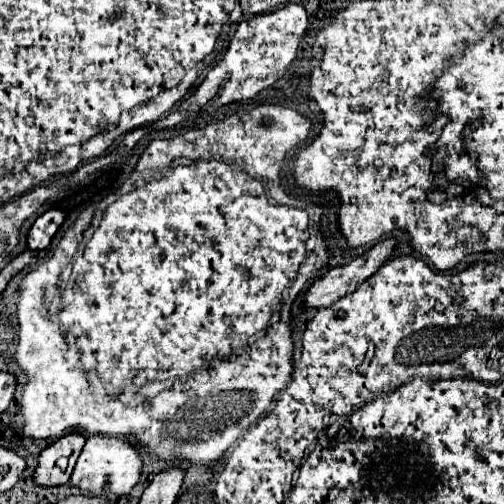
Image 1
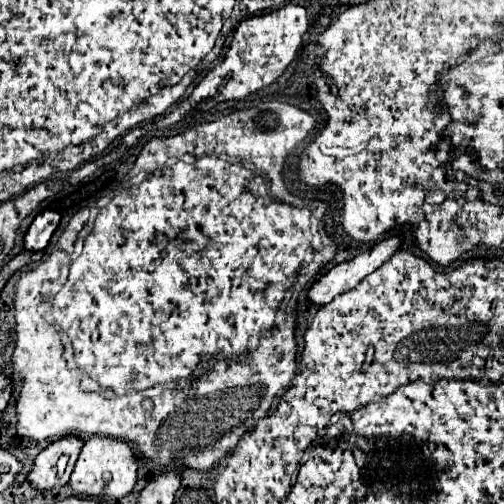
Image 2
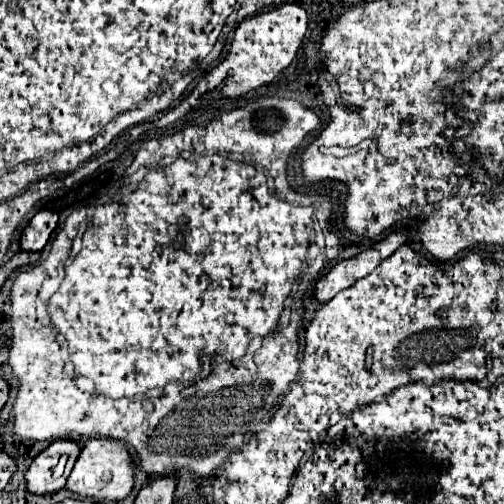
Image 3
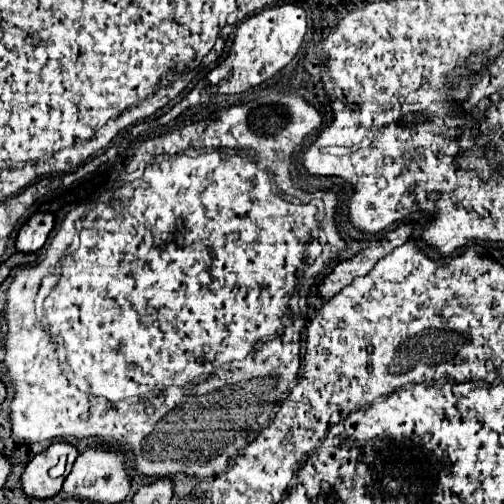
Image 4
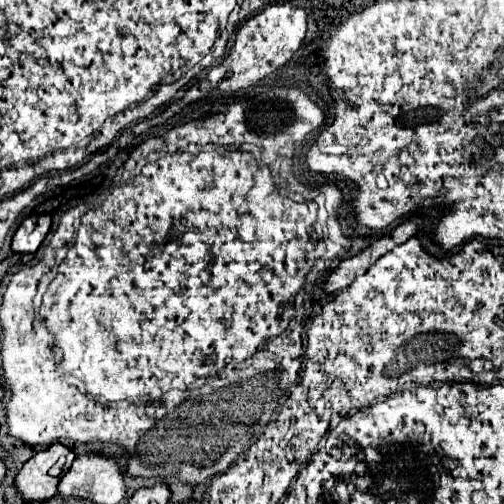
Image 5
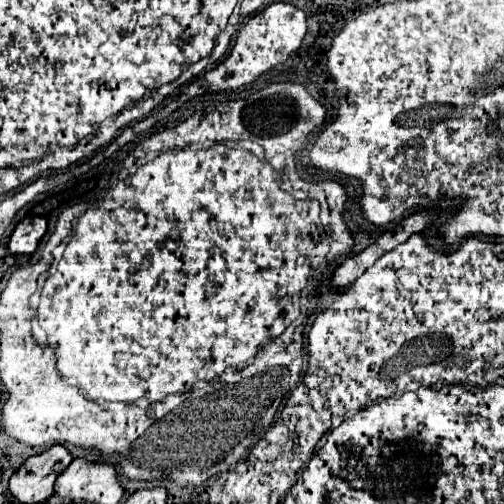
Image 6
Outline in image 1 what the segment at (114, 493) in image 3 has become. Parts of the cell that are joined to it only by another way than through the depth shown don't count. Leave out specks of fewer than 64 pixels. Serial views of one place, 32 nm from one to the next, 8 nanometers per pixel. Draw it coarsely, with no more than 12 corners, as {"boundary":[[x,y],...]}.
{"boundary":[[90,436],[72,484],[88,494],[128,494],[140,452],[124,438]]}

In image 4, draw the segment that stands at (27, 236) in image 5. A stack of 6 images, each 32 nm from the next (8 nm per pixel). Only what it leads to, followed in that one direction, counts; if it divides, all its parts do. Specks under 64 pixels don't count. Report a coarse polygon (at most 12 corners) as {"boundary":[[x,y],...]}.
{"boundary":[[36,212],[20,228],[16,248],[38,252],[56,216]]}

